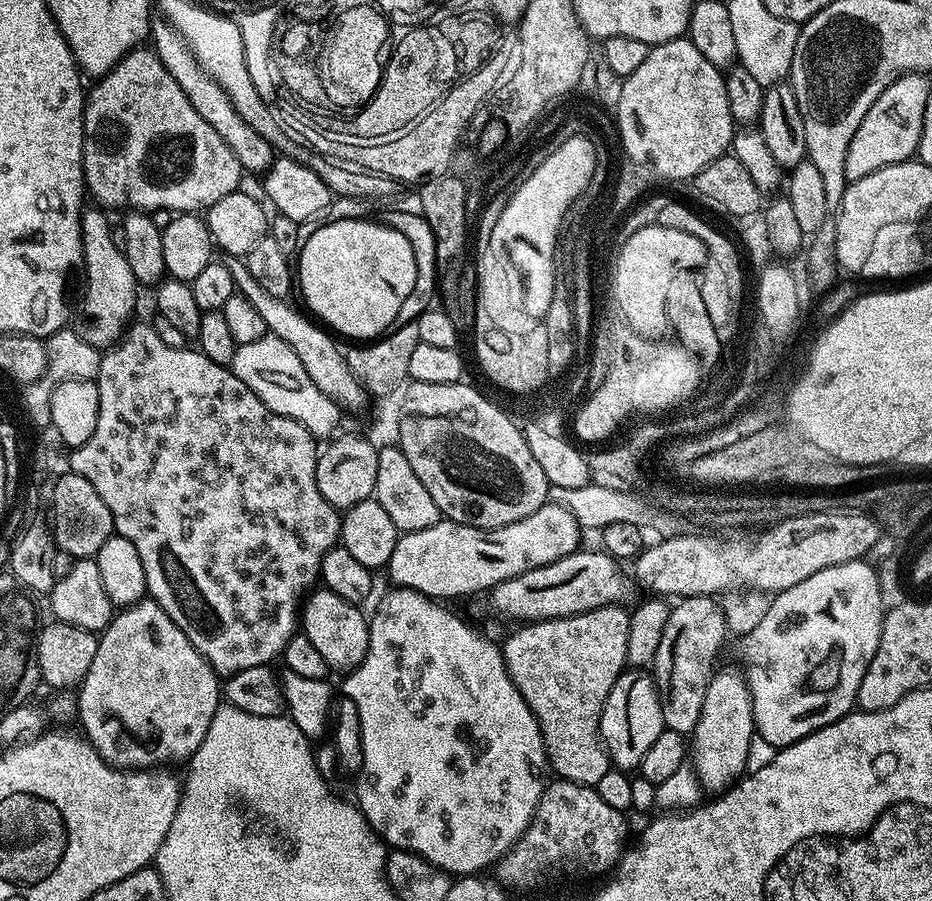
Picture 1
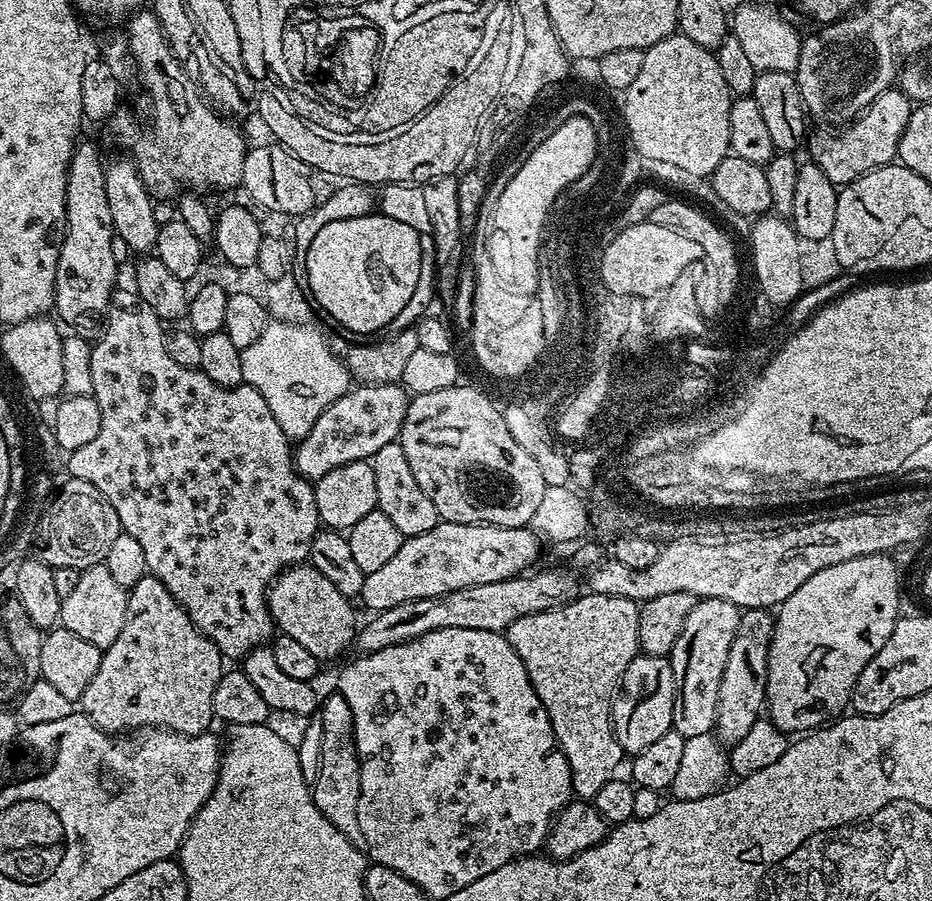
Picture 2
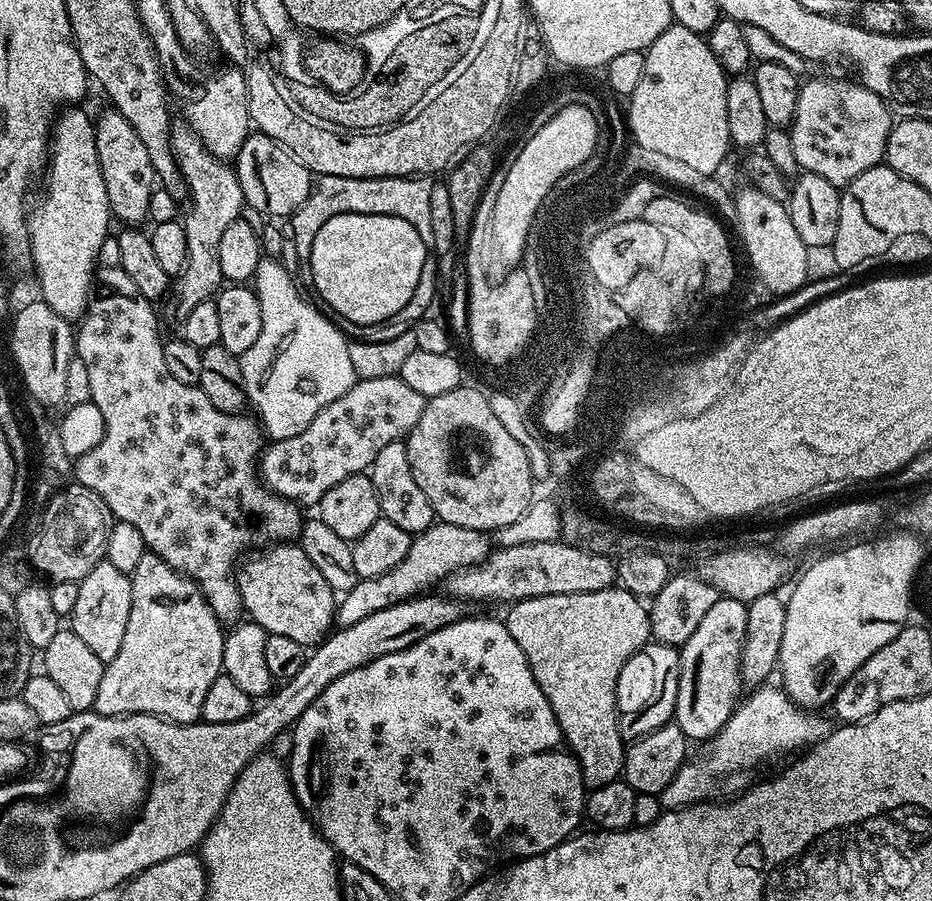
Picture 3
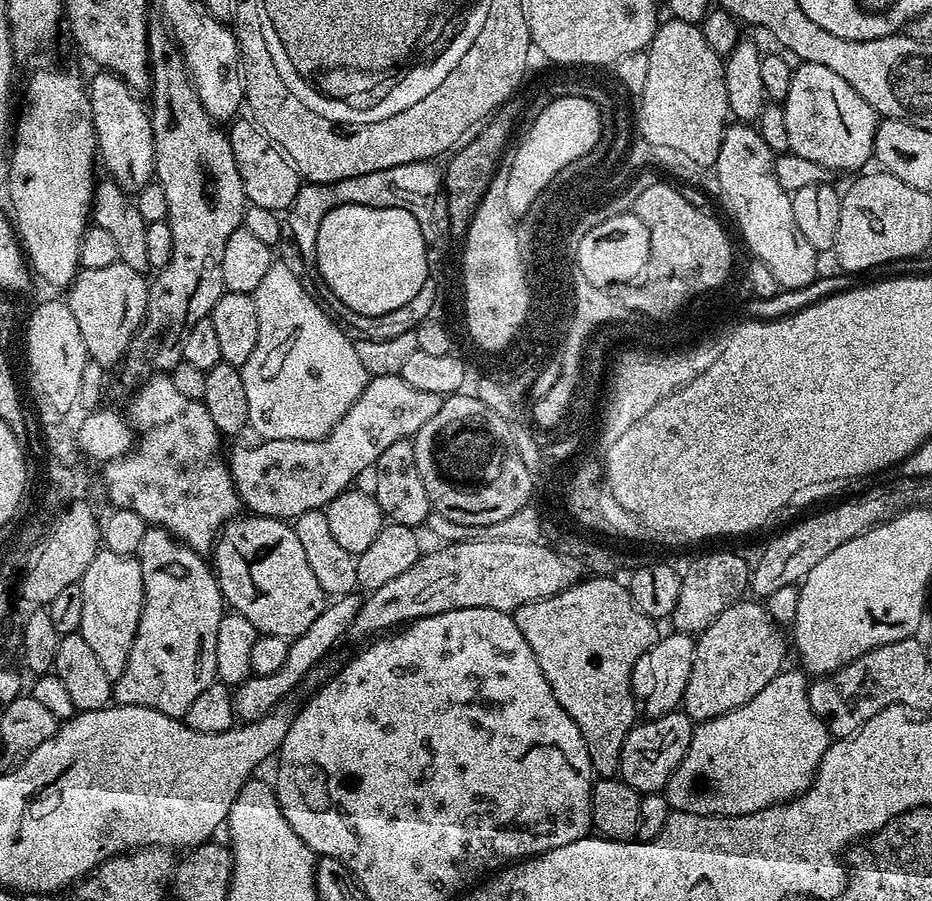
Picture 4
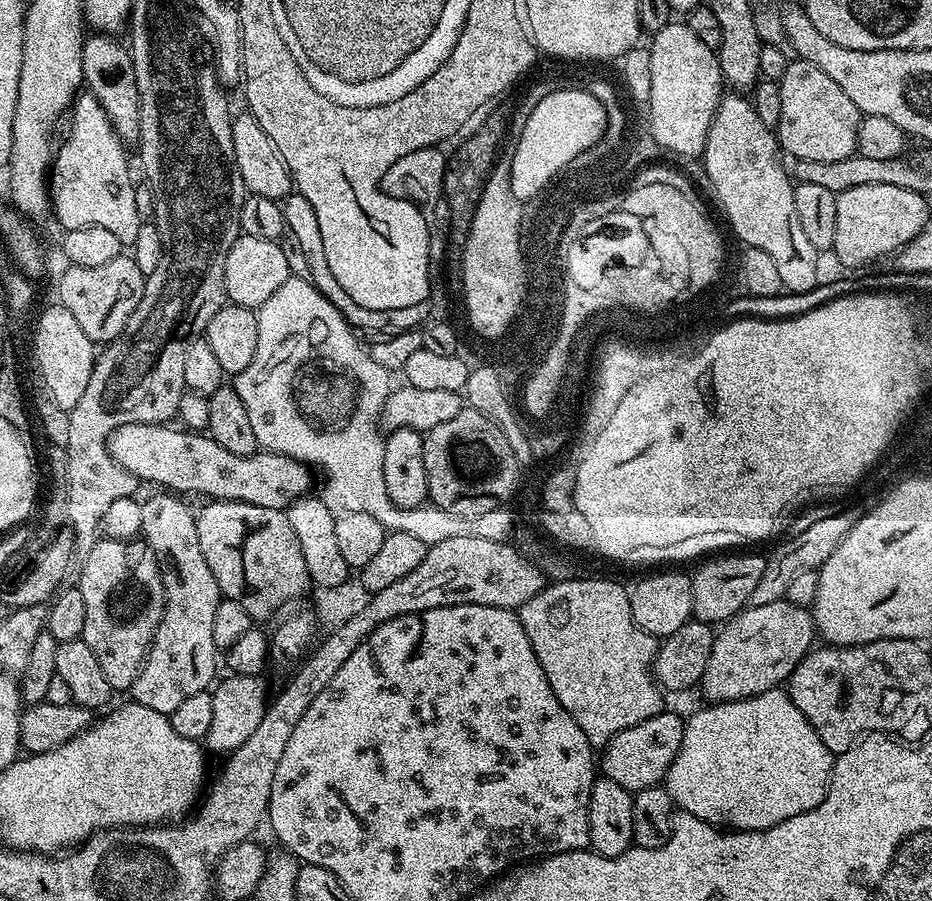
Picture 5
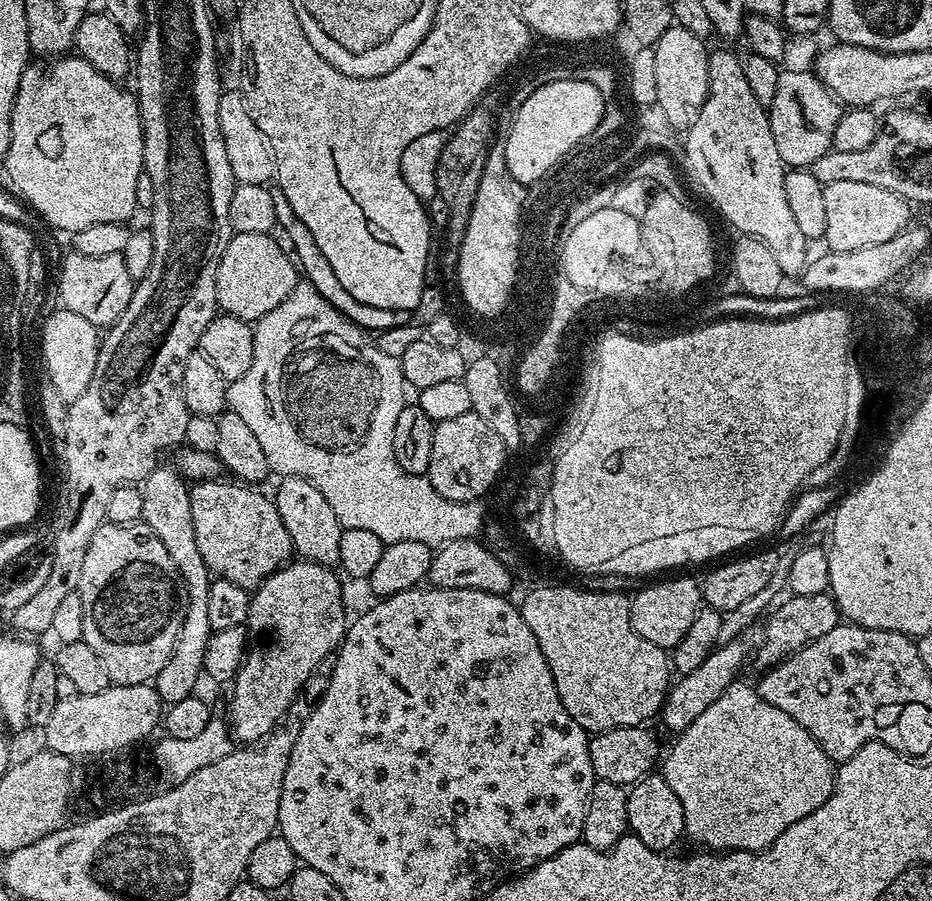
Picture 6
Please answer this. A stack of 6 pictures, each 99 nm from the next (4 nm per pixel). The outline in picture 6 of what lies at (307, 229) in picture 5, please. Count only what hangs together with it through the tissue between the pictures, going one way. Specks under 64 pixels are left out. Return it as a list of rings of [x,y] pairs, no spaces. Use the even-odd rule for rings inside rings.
[[[276,186],[272,188],[272,197],[274,198],[274,214],[276,215],[277,225],[281,229],[284,227],[288,231],[289,241],[287,240],[287,243],[290,245],[290,248],[290,243],[292,243],[293,249],[291,248],[291,251],[298,261],[298,268],[302,273],[303,279],[307,283],[312,284],[314,290],[318,290],[318,294],[322,294],[322,298],[326,298],[326,302],[331,308],[336,308],[340,311],[357,328],[367,330],[372,334],[379,334],[390,330],[394,326],[402,326],[409,323],[409,310],[390,310],[389,308],[379,308],[378,306],[366,306],[362,302],[358,302],[358,298],[354,298],[354,294],[347,292],[342,286],[342,282],[338,282],[338,278],[334,278],[334,270],[330,270],[330,266],[324,262],[324,256],[318,250],[310,230],[300,220],[300,216],[294,214],[290,202],[286,202],[286,194],[282,194],[282,190]]]

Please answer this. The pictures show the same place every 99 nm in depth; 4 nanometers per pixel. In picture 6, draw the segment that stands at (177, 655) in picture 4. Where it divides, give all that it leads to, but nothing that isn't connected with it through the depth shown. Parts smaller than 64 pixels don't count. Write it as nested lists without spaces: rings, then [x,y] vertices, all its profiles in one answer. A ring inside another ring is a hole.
[[[157,466],[145,478],[140,488],[142,494],[142,520],[148,529],[166,546],[166,554],[176,567],[182,592],[188,595],[188,605],[184,608],[184,621],[179,621],[174,632],[174,650],[162,670],[156,675],[154,687],[165,705],[182,702],[182,698],[193,695],[197,691],[196,683],[204,672],[204,655],[208,640],[213,634],[210,626],[210,614],[206,614],[206,598],[210,573],[206,562],[202,562],[202,554],[198,554],[198,542],[194,542],[194,518],[190,506],[189,481],[185,480],[175,467]]]

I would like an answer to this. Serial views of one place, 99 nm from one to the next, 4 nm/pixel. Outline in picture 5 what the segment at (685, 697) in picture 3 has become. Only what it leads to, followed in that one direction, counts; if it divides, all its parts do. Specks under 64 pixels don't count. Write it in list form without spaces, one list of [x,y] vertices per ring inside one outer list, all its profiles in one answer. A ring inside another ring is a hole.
[[[787,598],[770,602],[769,605],[745,607],[744,611],[737,612],[721,628],[724,629],[716,632],[710,658],[706,662],[706,670],[698,685],[699,691],[704,691],[705,701],[714,704],[745,700],[771,688],[780,688],[802,662],[802,658],[813,651],[818,640],[816,622],[811,611],[805,605],[791,604]]]

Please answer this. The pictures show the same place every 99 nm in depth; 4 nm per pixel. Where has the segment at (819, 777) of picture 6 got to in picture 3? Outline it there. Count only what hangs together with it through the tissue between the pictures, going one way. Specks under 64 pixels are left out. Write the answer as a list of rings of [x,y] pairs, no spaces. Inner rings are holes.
[[[757,687],[753,691],[756,693],[737,707],[726,726],[722,726],[717,736],[707,741],[708,752],[702,753],[697,760],[689,758],[684,761],[678,774],[674,774],[674,782],[660,792],[661,809],[686,808],[689,804],[712,802],[723,797],[724,791],[732,794],[747,789],[750,784],[748,772],[754,771],[763,760],[776,760],[787,752],[807,750],[832,733],[834,724],[831,719],[828,721],[820,716],[824,714],[819,711],[798,707],[783,687],[768,687]]]

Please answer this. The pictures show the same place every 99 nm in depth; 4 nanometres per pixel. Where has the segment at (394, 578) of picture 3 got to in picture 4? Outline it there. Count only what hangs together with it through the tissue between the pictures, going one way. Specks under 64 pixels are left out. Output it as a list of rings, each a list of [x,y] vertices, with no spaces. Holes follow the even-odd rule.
[[[353,594],[350,596],[338,596],[331,602],[325,603],[322,614],[314,618],[314,623],[306,629],[306,634],[297,636],[288,645],[288,657],[286,662],[282,662],[279,670],[274,670],[274,674],[265,676],[251,675],[235,689],[234,699],[236,702],[236,714],[241,721],[247,722],[257,720],[269,715],[272,709],[279,705],[280,701],[289,697],[290,693],[304,678],[309,677],[312,669],[325,659],[324,655],[339,642],[348,636],[350,626],[360,609],[361,597]]]

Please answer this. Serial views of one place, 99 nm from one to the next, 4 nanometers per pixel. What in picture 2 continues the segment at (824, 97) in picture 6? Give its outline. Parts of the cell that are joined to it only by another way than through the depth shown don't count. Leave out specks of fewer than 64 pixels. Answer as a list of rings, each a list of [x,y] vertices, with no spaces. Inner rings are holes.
[[[899,87],[887,88],[865,112],[860,113],[851,124],[843,129],[841,136],[832,141],[816,140],[812,144],[811,159],[837,186],[852,184],[860,176],[865,176],[875,168],[893,163],[900,150],[900,139],[912,117],[913,101],[909,100]]]

